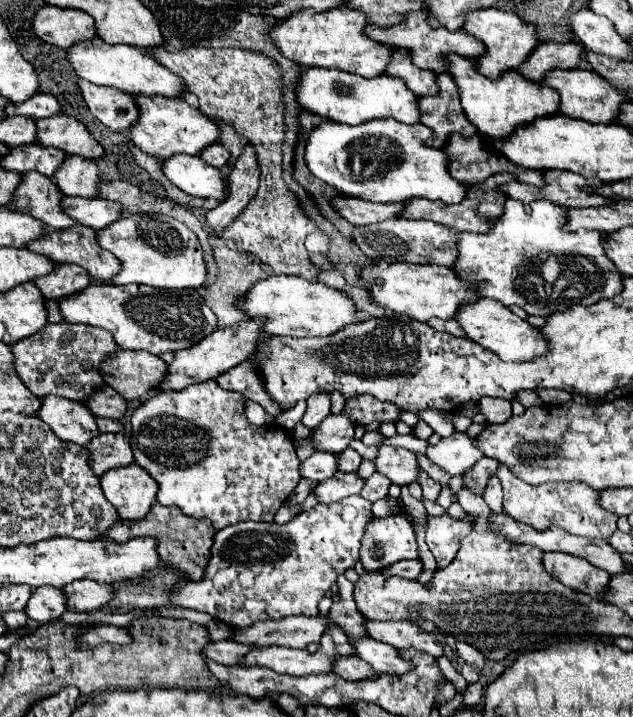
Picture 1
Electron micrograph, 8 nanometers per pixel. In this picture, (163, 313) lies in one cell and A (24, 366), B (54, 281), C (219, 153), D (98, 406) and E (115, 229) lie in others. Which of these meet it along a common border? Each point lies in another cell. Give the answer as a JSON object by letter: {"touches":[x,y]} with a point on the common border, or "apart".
{"A":{"touches":[97,327]},"B":{"touches":[75,292]},"C":"apart","D":"apart","E":{"touches":[146,285]}}

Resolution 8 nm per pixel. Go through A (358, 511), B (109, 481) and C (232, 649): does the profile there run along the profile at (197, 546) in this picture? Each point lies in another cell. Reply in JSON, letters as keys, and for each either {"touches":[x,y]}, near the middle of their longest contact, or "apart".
{"A":{"touches":[208,561]},"B":{"touches":[141,518]},"C":"apart"}

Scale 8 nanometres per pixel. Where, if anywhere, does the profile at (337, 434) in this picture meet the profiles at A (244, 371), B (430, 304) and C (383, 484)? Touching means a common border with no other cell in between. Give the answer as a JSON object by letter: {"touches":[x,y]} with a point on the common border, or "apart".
{"A":"apart","B":"apart","C":"apart"}

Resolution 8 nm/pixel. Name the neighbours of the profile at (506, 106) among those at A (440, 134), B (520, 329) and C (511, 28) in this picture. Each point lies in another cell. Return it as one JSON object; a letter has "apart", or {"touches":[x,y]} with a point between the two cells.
{"A":{"touches":[460,103]},"B":"apart","C":{"touches":[489,76]}}

